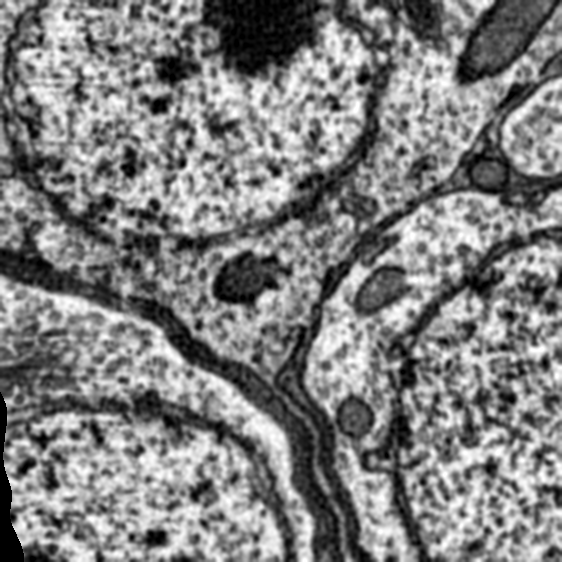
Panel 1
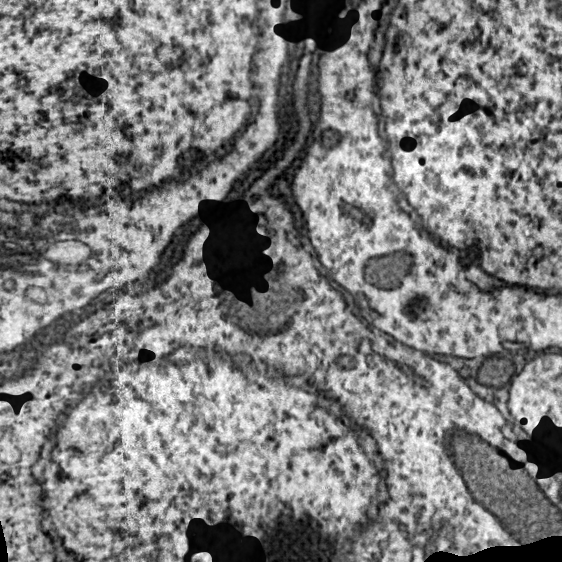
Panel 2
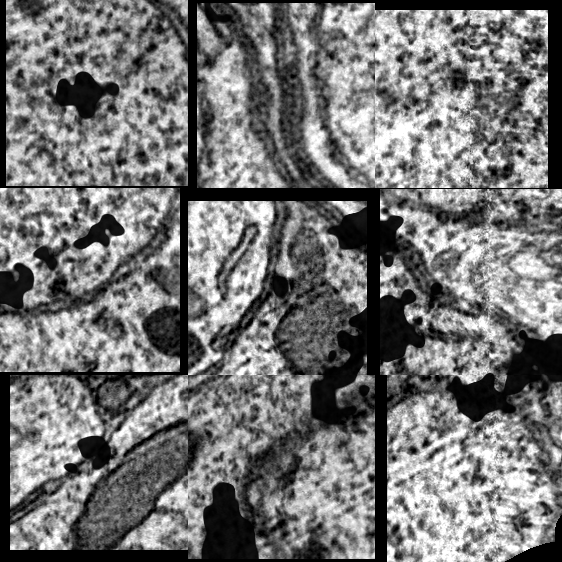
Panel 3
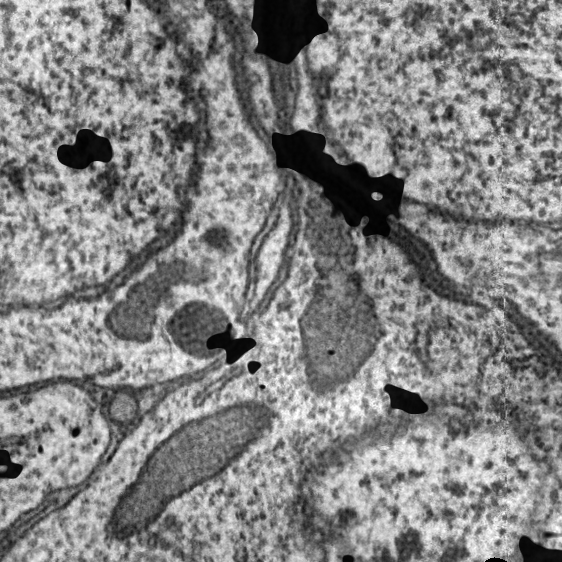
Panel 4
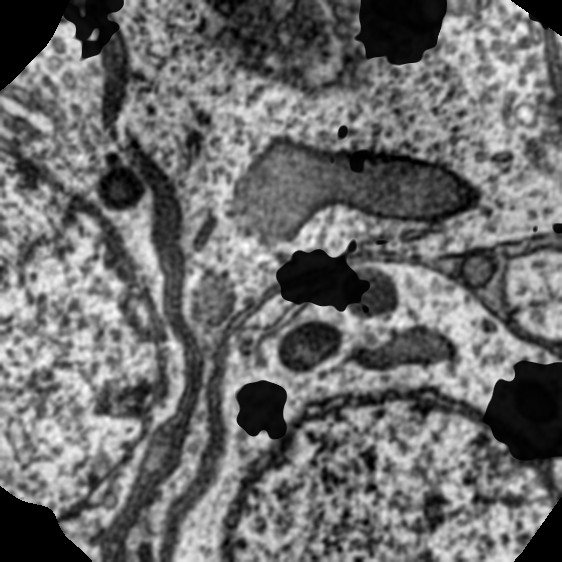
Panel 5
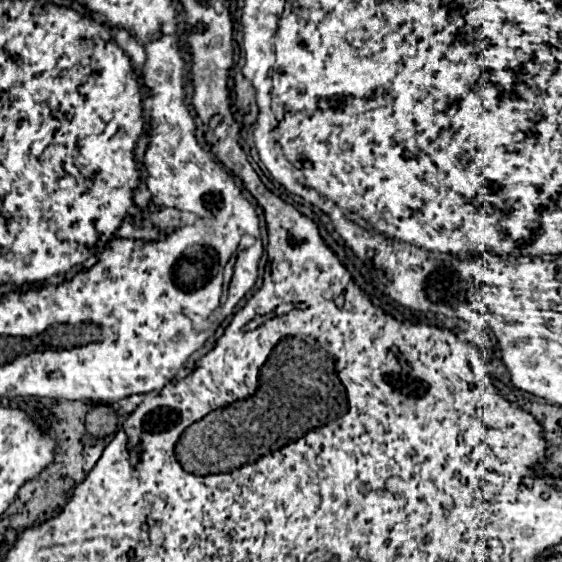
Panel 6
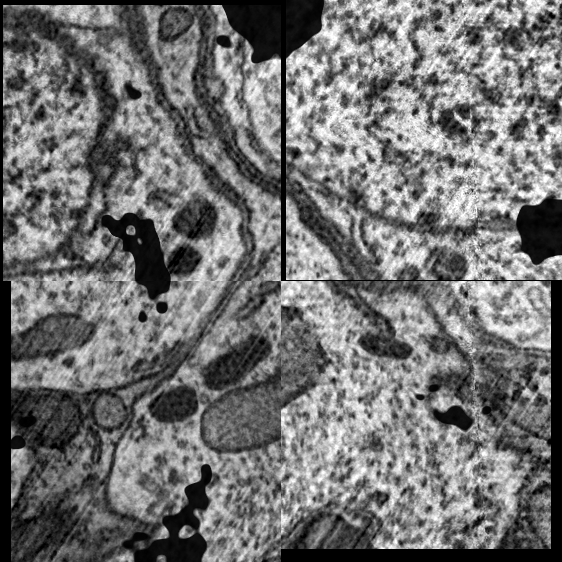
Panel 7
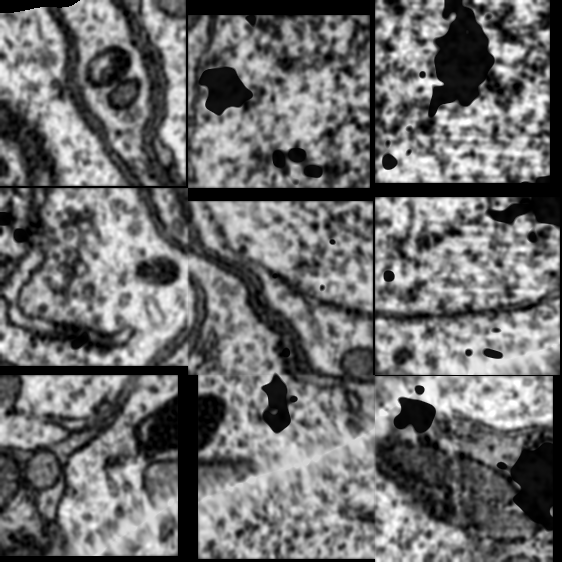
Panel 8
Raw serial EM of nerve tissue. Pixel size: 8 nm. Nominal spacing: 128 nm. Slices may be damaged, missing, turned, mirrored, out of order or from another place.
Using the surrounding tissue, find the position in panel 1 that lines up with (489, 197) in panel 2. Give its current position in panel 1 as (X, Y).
(507, 342)

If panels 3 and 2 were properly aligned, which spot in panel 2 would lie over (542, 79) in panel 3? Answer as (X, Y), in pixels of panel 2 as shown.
(29, 66)

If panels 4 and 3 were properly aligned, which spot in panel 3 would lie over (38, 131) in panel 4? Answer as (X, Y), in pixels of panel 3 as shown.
(27, 135)

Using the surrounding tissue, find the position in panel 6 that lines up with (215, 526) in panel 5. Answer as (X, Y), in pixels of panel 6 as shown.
(168, 58)

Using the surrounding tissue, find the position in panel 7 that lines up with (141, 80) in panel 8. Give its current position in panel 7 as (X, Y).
(177, 24)

